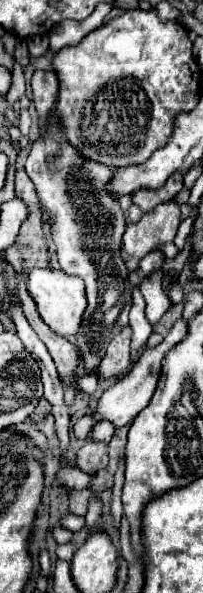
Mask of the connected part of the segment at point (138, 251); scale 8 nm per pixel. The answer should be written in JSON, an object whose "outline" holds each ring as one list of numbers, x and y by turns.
{"outline":[[168,201,168,203,162,203,158,205,152,213,146,213,142,215,142,219,138,223,128,223,124,235,122,235,122,259,128,267,128,271,134,271,140,263,140,259,154,251,156,245,160,243,172,243,174,237,176,237,176,231,178,231,178,225,180,225,180,205,174,203,174,201]]}

